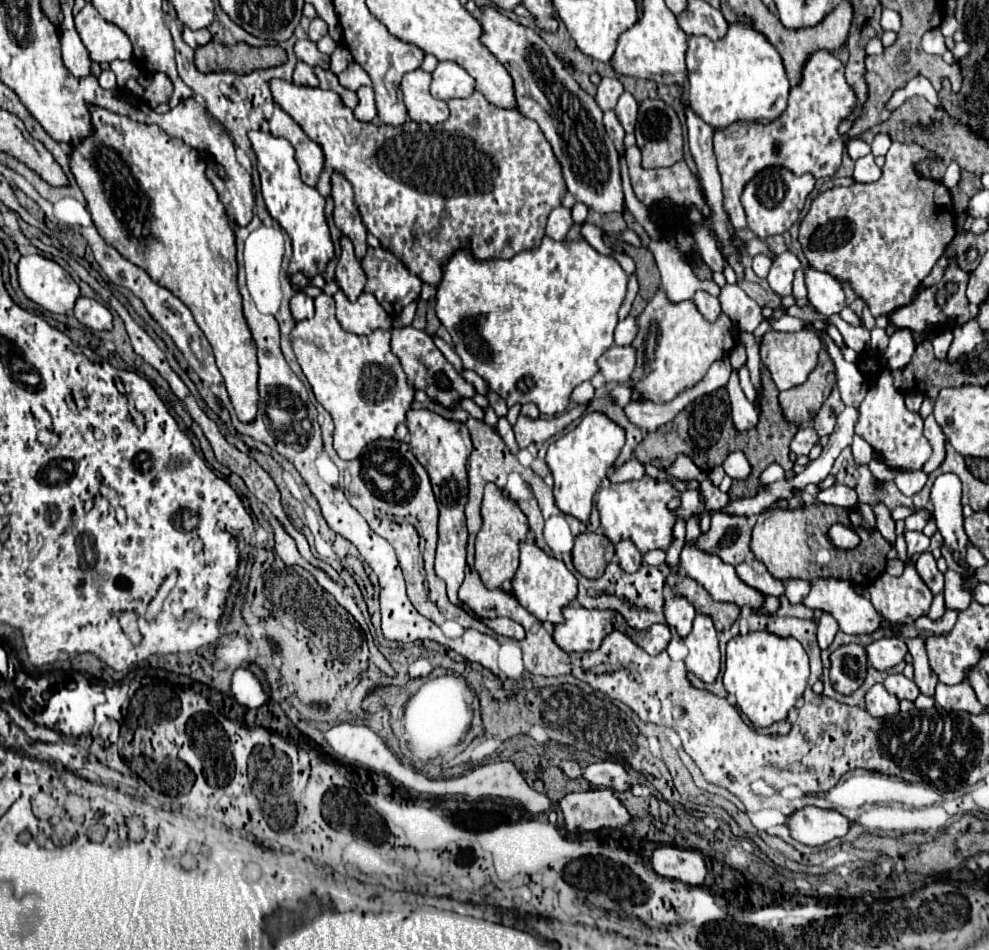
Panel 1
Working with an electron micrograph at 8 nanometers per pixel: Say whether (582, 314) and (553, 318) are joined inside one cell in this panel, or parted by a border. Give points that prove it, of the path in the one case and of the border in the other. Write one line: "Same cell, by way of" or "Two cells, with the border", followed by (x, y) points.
Same cell, by way of (566, 310)

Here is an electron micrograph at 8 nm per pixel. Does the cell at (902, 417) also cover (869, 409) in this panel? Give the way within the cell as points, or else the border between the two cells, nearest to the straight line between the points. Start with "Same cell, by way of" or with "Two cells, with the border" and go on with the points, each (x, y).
Same cell, by way of (886, 413)

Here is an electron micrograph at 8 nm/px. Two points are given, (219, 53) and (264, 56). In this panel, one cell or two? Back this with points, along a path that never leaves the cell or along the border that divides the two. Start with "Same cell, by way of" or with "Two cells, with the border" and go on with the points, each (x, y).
Same cell, by way of (243, 56)

